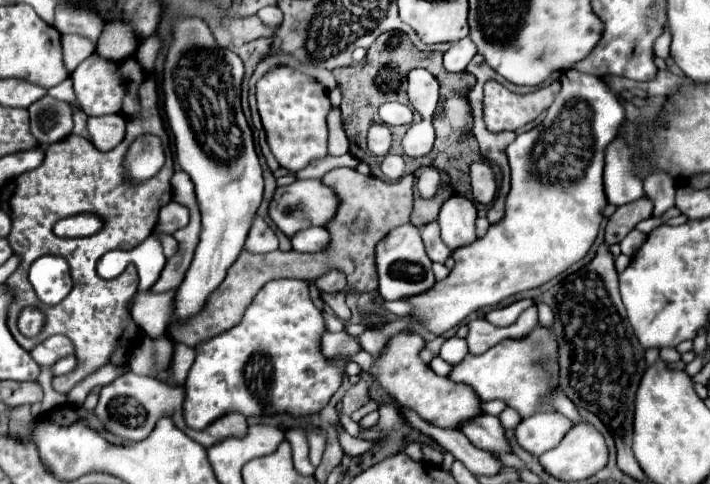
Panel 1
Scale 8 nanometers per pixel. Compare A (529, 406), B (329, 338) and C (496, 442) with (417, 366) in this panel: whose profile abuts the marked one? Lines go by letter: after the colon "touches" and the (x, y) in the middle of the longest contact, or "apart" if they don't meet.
A: touches (468, 386)
B: touches (349, 354)
C: touches (468, 418)

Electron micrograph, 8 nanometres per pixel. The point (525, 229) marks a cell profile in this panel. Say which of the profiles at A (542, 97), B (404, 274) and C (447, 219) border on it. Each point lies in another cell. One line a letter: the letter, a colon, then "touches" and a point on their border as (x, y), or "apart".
A: touches (556, 96)
B: touches (421, 292)
C: touches (464, 245)

